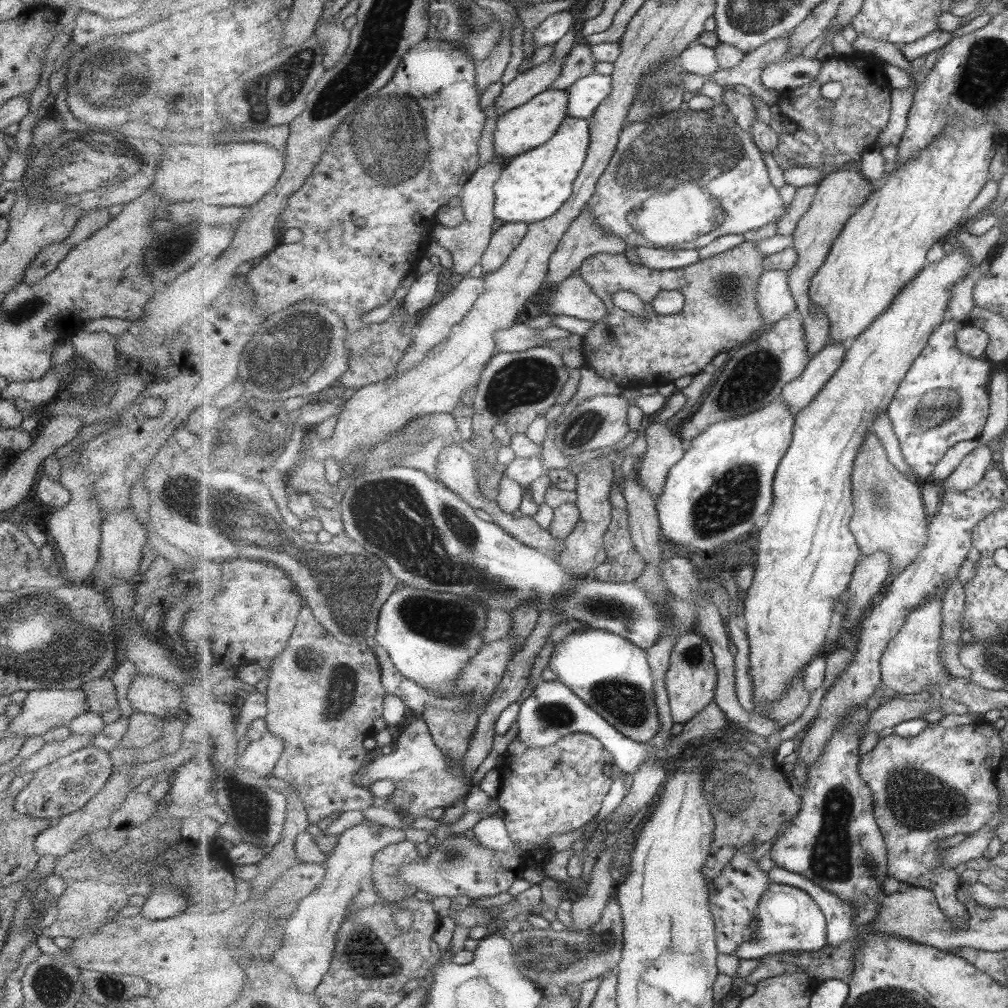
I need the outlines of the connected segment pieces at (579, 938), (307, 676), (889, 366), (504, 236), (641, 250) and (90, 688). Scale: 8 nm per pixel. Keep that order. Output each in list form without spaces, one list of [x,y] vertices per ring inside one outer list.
[[[611,899],[602,917],[586,931],[557,931],[533,929],[523,926],[510,934],[514,962],[531,982],[539,989],[556,984],[559,988],[589,982],[605,972],[616,970],[624,955],[624,931],[622,908],[617,899]]]
[[[306,605],[299,615],[297,629],[291,638],[286,650],[277,655],[272,665],[272,675],[267,687],[268,714],[266,717],[268,731],[284,740],[284,751],[277,763],[273,776],[288,782],[298,797],[302,800],[311,823],[317,824],[332,812],[349,810],[365,810],[373,806],[374,794],[367,788],[361,788],[354,783],[354,776],[366,764],[369,751],[365,748],[363,740],[372,734],[377,742],[378,749],[389,745],[391,740],[390,730],[374,731],[375,721],[383,717],[384,700],[387,694],[400,696],[409,707],[417,713],[424,714],[427,708],[460,708],[472,700],[471,695],[447,699],[425,690],[416,682],[405,678],[393,664],[390,655],[381,644],[375,649],[367,644],[347,645],[341,644],[317,618],[313,610]]]
[[[954,248],[953,254],[946,254],[942,260],[938,263],[929,264],[921,272],[920,275],[913,280],[911,284],[906,286],[906,289],[900,294],[895,302],[891,305],[889,310],[886,310],[866,331],[863,331],[861,336],[854,339],[849,343],[846,350],[845,360],[841,365],[841,368],[837,370],[835,376],[829,380],[829,383],[825,385],[825,388],[818,394],[818,397],[809,405],[804,408],[803,411],[796,414],[796,423],[794,428],[794,435],[791,446],[787,451],[787,454],[783,457],[782,463],[779,465],[775,482],[774,482],[774,506],[768,514],[768,521],[760,529],[758,534],[758,552],[757,552],[757,563],[755,570],[755,579],[751,589],[747,590],[746,599],[743,602],[744,605],[744,617],[746,620],[746,635],[750,642],[750,668],[749,673],[752,677],[752,696],[755,706],[768,706],[773,704],[776,700],[781,700],[790,688],[790,684],[794,682],[796,676],[803,677],[806,666],[809,666],[815,659],[820,655],[826,655],[828,650],[832,648],[833,636],[833,612],[837,609],[837,603],[841,601],[841,598],[845,598],[848,595],[848,589],[850,588],[851,582],[855,570],[857,569],[858,562],[862,557],[858,540],[855,538],[854,532],[851,528],[850,522],[854,518],[854,496],[853,496],[853,479],[854,479],[854,468],[855,461],[858,458],[859,453],[862,451],[863,445],[866,443],[867,435],[870,434],[872,426],[876,418],[882,414],[882,412],[888,412],[890,404],[895,400],[896,393],[899,387],[903,383],[903,380],[907,377],[908,372],[911,370],[914,361],[919,358],[922,354],[923,349],[927,346],[933,331],[945,320],[950,317],[949,315],[949,303],[951,300],[951,287],[958,283],[960,278],[964,278],[969,273],[975,272],[974,267],[967,257],[961,255],[959,251]]]
[[[499,223],[490,246],[479,262],[483,268],[482,274],[486,275],[498,271],[510,254],[515,251],[529,233],[527,223]]]
[[[641,246],[636,251],[643,266],[662,271],[687,268],[702,259],[700,250],[697,249],[667,250]]]
[[[97,677],[92,681],[83,683],[80,688],[85,694],[89,711],[97,712],[100,715],[111,710],[118,711],[115,688],[109,678]]]

